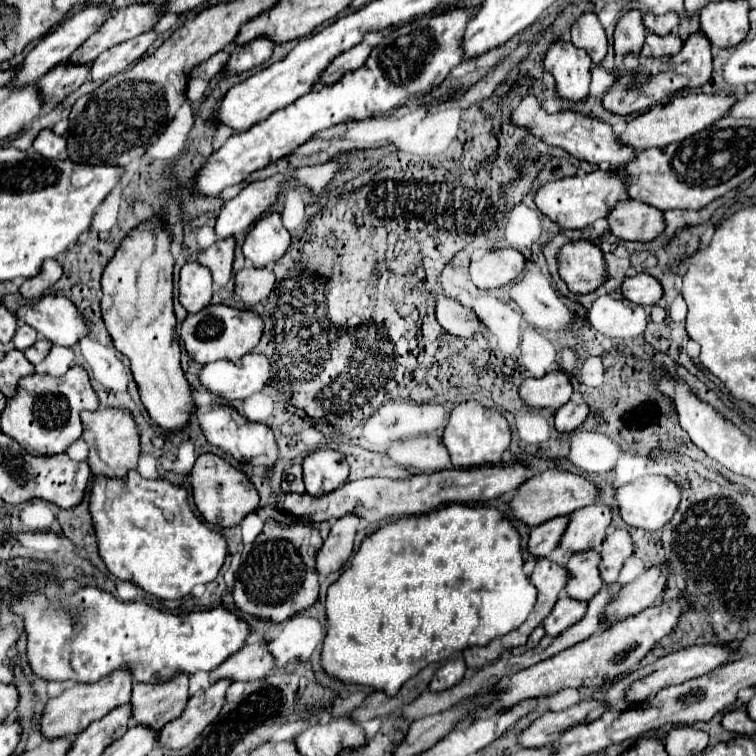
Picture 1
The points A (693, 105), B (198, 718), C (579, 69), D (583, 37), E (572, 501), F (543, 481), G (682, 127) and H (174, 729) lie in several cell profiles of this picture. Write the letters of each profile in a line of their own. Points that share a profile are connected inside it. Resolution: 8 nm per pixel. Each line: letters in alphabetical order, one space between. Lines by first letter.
A G
B H
C
D
E F

